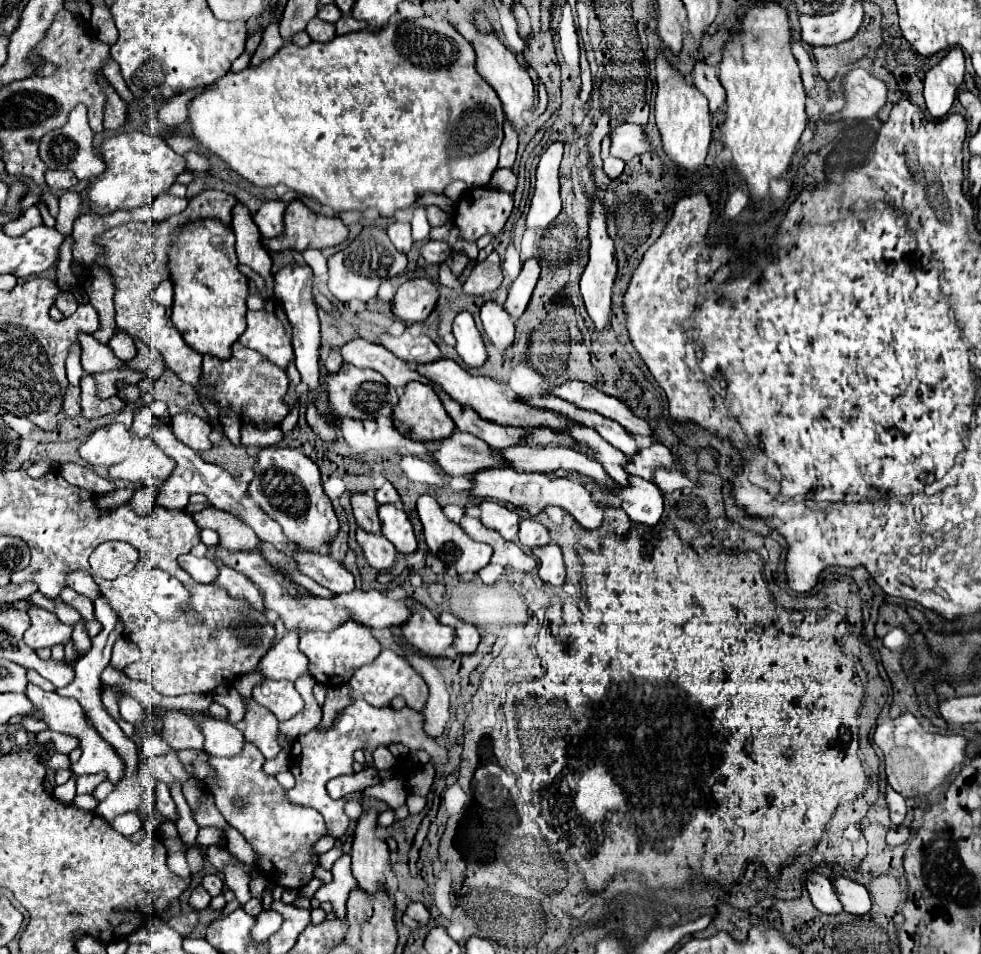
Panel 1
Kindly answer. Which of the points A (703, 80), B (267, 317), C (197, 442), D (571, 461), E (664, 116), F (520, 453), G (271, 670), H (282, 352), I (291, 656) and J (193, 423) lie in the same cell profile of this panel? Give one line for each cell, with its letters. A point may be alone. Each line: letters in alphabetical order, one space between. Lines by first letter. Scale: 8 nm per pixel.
A
B H
C J
D F
E
G I

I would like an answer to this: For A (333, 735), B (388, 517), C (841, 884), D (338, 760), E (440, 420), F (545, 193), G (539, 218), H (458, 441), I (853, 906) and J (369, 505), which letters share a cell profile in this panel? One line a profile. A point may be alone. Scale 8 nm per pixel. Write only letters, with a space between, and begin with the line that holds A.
A D
B
C I
E
F G
H
J

